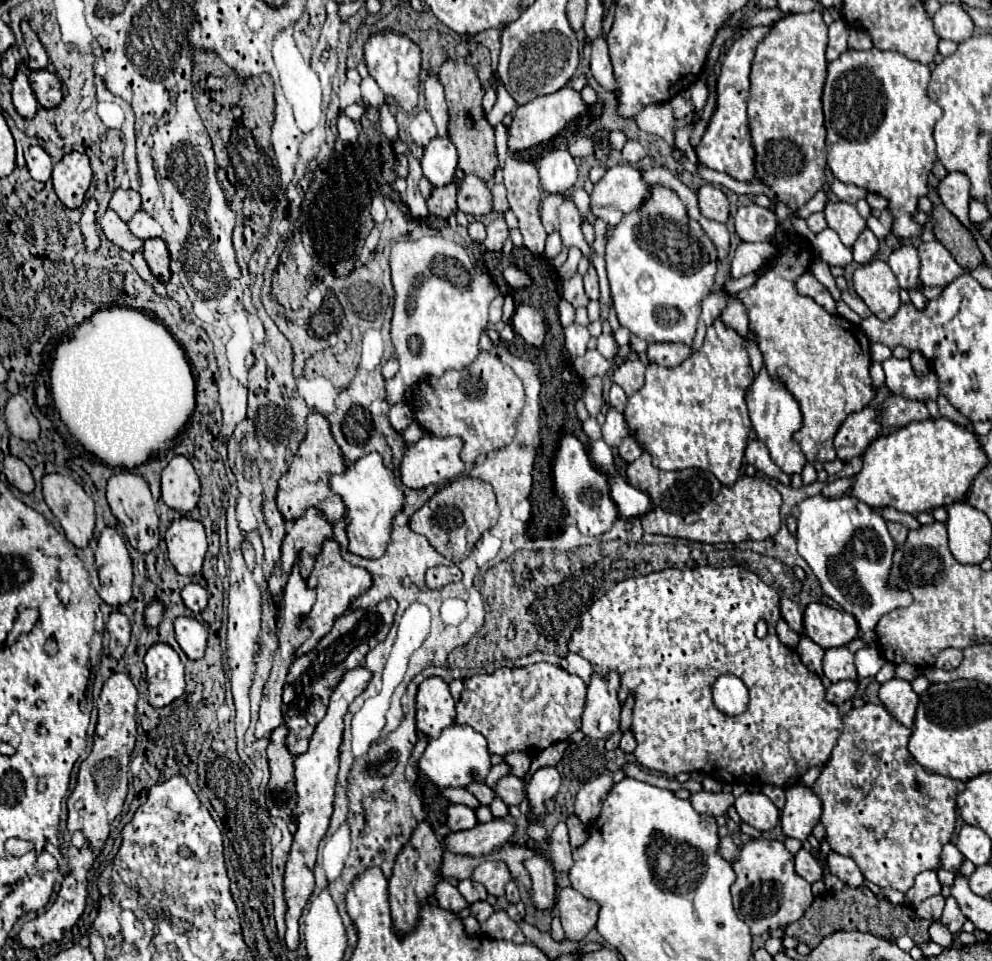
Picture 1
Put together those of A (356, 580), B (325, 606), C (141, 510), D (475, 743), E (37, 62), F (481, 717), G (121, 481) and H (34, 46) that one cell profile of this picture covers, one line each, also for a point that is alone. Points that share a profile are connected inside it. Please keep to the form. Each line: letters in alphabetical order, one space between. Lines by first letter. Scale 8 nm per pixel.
A B
C G
D
E H
F

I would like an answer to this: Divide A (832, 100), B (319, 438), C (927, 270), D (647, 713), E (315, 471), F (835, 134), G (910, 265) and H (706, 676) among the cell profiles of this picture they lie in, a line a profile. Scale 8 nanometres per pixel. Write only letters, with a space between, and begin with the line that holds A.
A F
B E
C
D H
G

